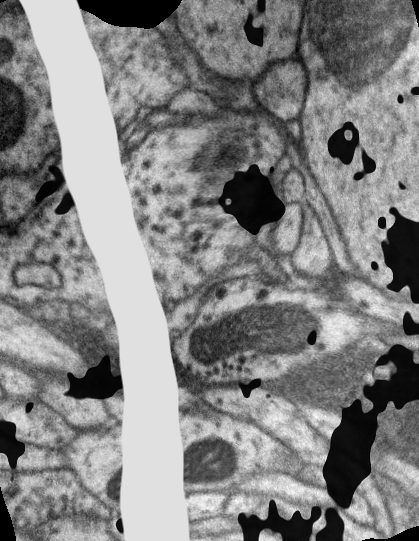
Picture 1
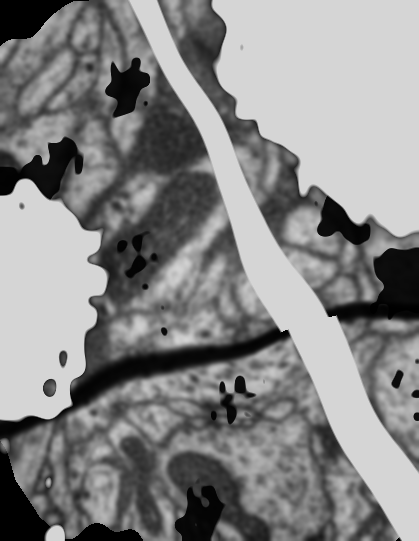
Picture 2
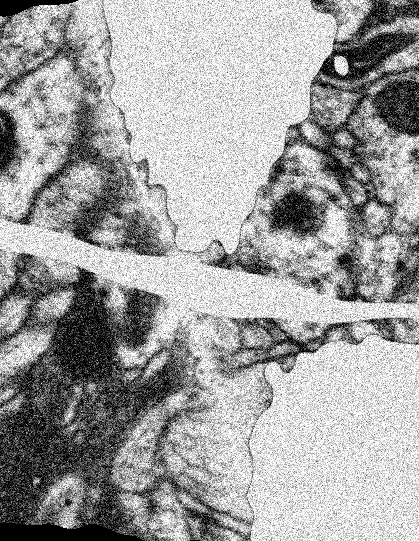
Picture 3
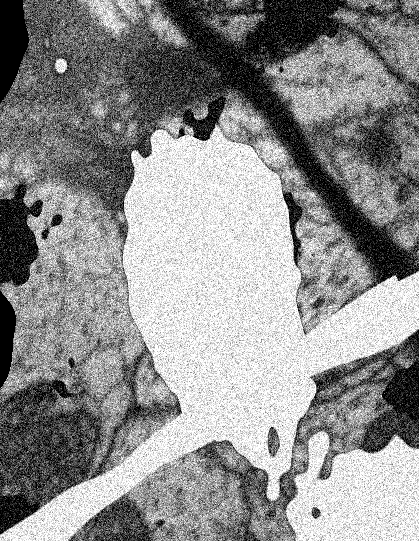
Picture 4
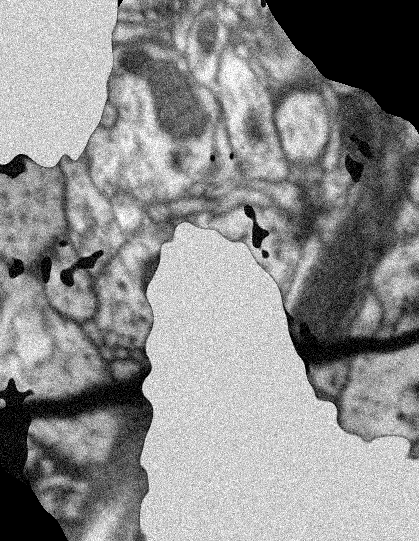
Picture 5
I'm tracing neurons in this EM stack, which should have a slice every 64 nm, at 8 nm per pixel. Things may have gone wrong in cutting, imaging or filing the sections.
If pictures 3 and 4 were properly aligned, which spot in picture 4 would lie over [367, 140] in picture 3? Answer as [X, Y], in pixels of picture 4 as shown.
[373, 392]

